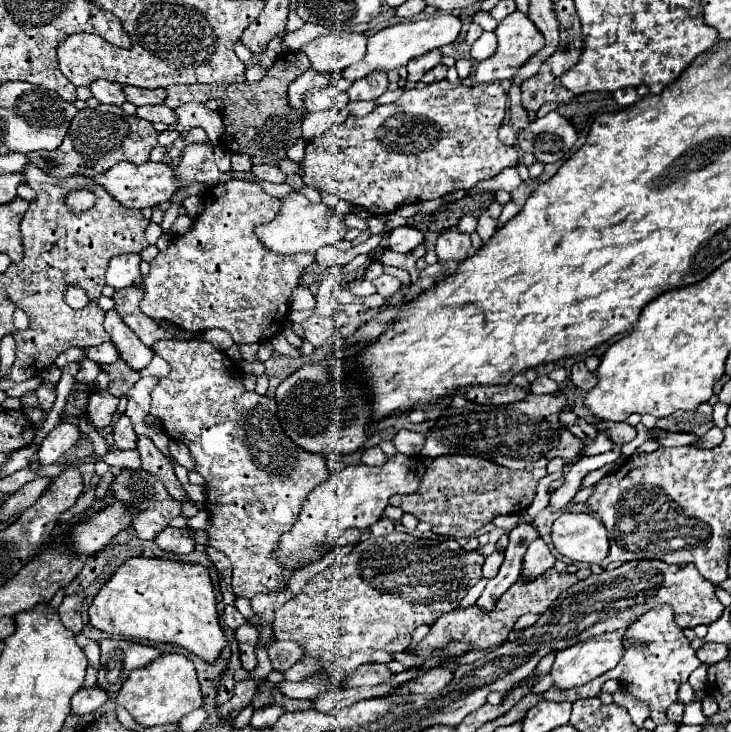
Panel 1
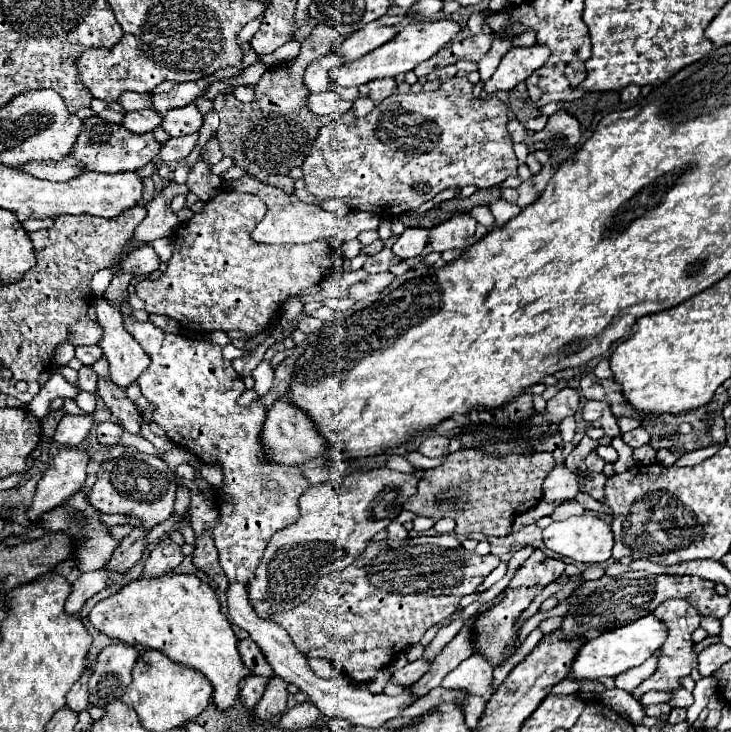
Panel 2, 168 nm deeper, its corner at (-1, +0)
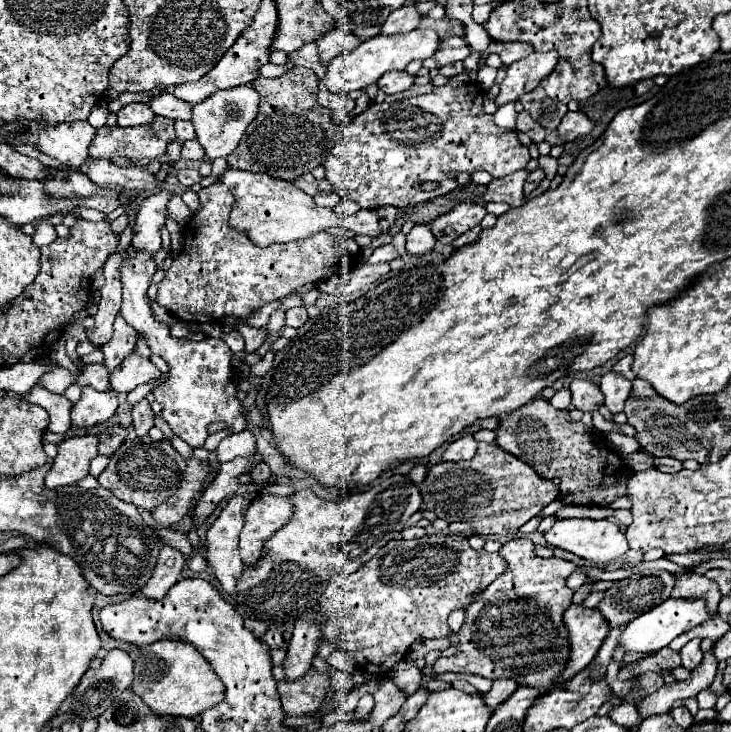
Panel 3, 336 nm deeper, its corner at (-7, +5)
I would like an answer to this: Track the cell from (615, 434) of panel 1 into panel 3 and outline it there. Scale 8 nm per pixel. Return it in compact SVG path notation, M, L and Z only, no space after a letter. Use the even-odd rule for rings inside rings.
M607 372L603 378L601 378L601 384L599 384L603 396L605 396L605 406L609 408L611 414L619 414L623 412L623 404L627 400L627 394L631 392L631 382L615 372Z

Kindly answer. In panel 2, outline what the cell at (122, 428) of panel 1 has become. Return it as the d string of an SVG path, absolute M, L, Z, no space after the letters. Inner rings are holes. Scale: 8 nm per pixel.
M99 423L97 425L97 441L101 445L115 445L119 443L121 439L121 433L123 433L123 427L117 425L117 423Z

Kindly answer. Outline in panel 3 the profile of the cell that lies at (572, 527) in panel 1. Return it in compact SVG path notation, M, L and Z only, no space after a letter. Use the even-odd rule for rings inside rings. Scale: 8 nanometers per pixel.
M593 518L557 520L553 524L553 528L545 532L545 540L549 546L557 546L557 548L563 548L567 552L573 552L573 554L589 560L595 566L605 566L605 564L621 558L629 550L625 534L609 518L607 520L593 520Z

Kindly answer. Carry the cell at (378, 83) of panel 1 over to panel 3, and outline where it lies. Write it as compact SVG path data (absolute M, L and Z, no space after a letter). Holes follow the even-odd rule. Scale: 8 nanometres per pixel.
M391 72L391 74L383 74L377 86L385 94L397 94L397 92L409 90L413 86L413 78L407 72Z

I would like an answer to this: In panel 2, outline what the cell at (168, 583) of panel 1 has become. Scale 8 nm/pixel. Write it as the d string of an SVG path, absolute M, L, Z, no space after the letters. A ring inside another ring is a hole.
M163 575L159 579L137 579L115 595L97 603L89 621L95 629L127 645L143 645L169 655L175 663L203 673L215 687L217 711L227 711L239 699L239 683L251 675L237 651L237 637L221 613L215 591L195 575Z

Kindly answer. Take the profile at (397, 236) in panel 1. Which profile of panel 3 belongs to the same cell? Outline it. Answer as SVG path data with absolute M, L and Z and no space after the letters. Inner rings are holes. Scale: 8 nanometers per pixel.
M415 224L407 234L407 252L409 254L427 254L435 246L435 236L427 224Z

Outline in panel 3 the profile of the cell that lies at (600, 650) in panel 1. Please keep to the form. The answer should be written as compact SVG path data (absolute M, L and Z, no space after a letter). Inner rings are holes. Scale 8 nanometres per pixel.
M669 598L665 600L663 604L655 606L653 610L641 614L639 618L631 620L625 630L621 632L619 636L619 642L617 642L617 650L623 650L625 654L627 652L641 652L641 654L655 654L657 650L669 646L669 642L673 638L677 638L679 634L703 624L705 620L709 618L703 602L699 600L675 600L675 598Z

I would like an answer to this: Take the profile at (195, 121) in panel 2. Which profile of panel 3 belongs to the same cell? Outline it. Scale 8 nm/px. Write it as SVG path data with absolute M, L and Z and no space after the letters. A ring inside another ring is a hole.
M175 120L175 132L181 142L195 138L195 126L191 120Z

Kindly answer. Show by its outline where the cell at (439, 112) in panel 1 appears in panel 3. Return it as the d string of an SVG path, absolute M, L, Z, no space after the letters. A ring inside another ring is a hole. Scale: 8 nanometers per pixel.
M429 84L425 88L411 88L411 92L387 96L385 102L373 104L349 124L339 126L339 134L341 140L323 162L325 180L333 184L333 190L339 194L339 198L355 200L361 208L413 206L455 190L457 182L453 174L485 170L493 178L503 178L515 170L523 170L531 160L529 150L525 144L521 144L517 132L499 128L493 122L493 116L483 112L483 92L477 84Z

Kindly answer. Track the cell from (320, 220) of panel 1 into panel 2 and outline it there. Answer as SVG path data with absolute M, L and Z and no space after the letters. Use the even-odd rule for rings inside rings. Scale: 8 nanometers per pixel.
M245 175L237 181L229 181L227 189L241 191L241 193L253 193L267 205L265 217L261 219L261 223L251 233L253 241L257 241L257 243L313 243L319 239L349 241L349 239L357 239L357 235L361 231L369 231L369 229L379 227L379 217L375 213L349 211L343 219L337 219L335 213L325 211L317 205L305 205L297 199L297 195L287 195L281 189L267 185L263 181L257 181L255 177L249 177L249 175Z

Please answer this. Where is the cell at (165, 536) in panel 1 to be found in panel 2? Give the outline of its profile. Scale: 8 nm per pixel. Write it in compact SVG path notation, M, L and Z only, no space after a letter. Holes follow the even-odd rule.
M169 537L161 539L153 551L149 553L147 561L145 561L145 569L143 569L143 575L145 577L161 577L161 575L167 575L171 573L175 567L181 565L181 561L185 559L185 555L181 553L181 547L177 543L173 543Z

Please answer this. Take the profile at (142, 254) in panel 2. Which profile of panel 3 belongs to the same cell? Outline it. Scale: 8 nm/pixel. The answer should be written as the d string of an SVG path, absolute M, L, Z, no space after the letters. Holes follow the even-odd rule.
M161 190L151 196L147 196L135 216L135 236L133 246L141 252L155 254L161 248L161 234L159 228L165 224L165 204L173 192Z

